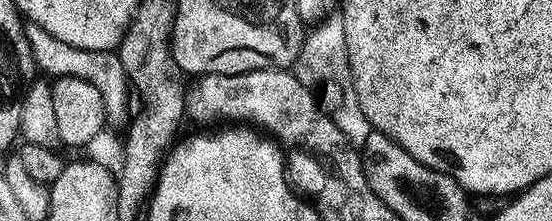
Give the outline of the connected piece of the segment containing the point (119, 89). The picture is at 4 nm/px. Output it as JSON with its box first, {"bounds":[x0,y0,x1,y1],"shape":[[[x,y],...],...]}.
{"bounds":[25,23,129,128],"shape":[[[27,23],[25,30],[27,32],[27,40],[29,41],[29,49],[35,58],[36,68],[44,76],[81,77],[85,81],[89,81],[89,85],[94,85],[100,90],[105,101],[107,123],[110,126],[121,126],[120,128],[122,128],[128,122],[127,91],[129,95],[129,84],[119,56],[115,51],[77,49],[73,45],[68,45],[65,41],[53,37],[53,33],[45,33],[45,29],[41,29],[41,25],[37,25],[36,23]]]}

